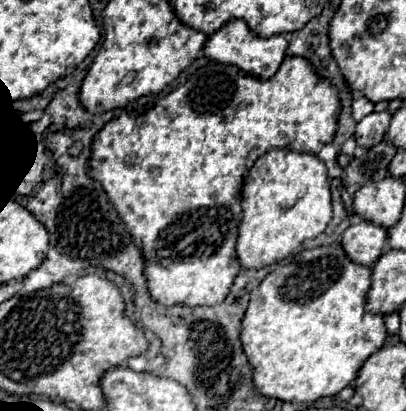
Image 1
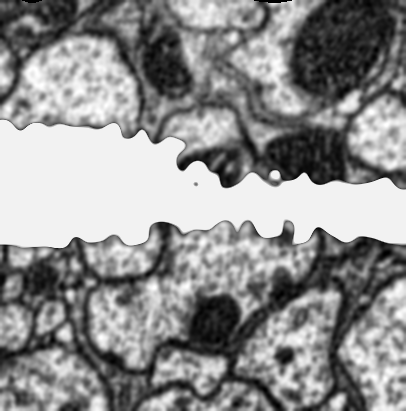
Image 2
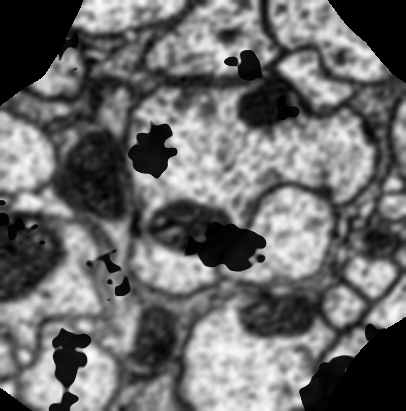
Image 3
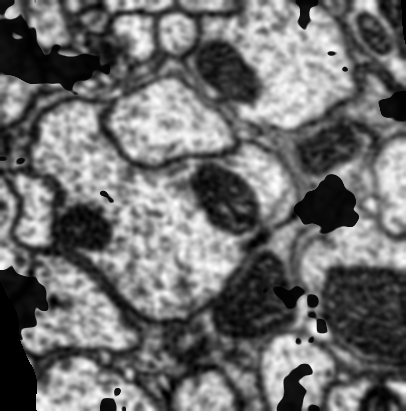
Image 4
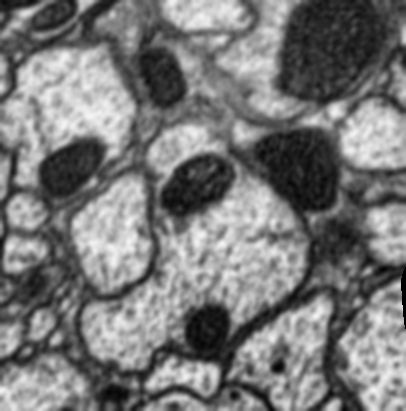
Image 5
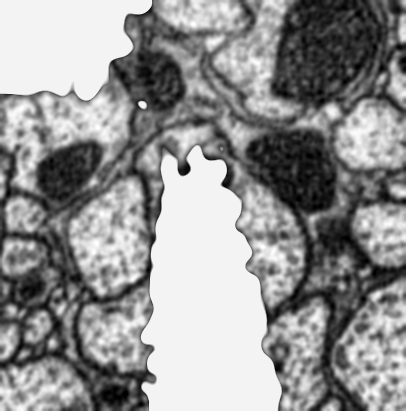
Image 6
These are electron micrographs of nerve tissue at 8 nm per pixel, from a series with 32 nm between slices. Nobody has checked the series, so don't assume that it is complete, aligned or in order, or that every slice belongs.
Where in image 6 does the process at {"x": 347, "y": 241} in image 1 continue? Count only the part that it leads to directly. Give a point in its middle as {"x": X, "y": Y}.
{"x": 22, "y": 215}

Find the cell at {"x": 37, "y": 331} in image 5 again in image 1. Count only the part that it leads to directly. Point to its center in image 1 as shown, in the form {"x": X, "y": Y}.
{"x": 368, "y": 131}

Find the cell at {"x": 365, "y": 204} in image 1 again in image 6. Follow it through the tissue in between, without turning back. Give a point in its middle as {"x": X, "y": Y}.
{"x": 18, "y": 254}

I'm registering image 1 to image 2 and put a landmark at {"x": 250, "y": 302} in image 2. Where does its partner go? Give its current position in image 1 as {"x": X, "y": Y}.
{"x": 175, "y": 102}

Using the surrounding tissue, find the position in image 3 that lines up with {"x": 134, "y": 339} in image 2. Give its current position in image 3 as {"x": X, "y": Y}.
{"x": 337, "y": 138}

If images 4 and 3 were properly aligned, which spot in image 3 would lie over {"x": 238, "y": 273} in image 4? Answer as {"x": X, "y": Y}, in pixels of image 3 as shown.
{"x": 131, "y": 184}

